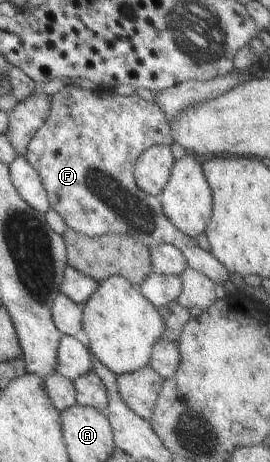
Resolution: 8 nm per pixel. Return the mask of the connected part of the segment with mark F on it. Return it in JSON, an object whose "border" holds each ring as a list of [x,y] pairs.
{"border":[[[66,82],[64,89],[50,97],[46,119],[26,144],[23,158],[37,170],[49,201],[49,209],[58,213],[67,229],[88,237],[100,234],[130,234],[148,249],[159,243],[170,244],[182,252],[189,268],[199,271],[215,285],[223,286],[224,281],[229,280],[227,269],[210,253],[202,250],[194,238],[182,234],[166,219],[157,196],[143,192],[135,184],[133,165],[138,155],[147,147],[156,144],[168,146],[173,141],[169,125],[160,108],[152,100],[143,100],[136,94],[121,96],[98,87],[94,90],[81,89],[71,82]]]}

